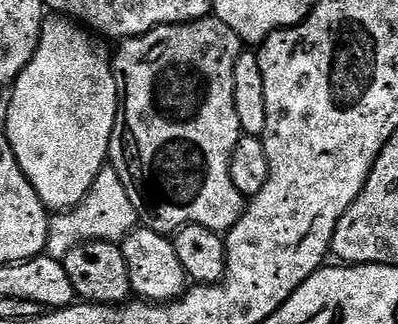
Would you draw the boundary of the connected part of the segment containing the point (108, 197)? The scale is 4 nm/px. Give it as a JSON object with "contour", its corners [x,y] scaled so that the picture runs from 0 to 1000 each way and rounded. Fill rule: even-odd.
{"contour":[[[264,512],[234,549],[224,593],[193,639],[126,670],[118,710],[116,787],[156,796],[173,784],[188,753],[211,753],[226,741],[276,741],[304,747],[324,719],[337,716],[349,691],[344,648],[334,648],[334,620],[304,562],[304,537],[276,512]]]}

